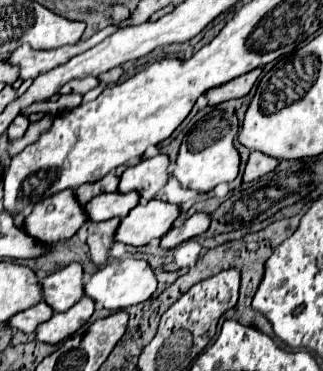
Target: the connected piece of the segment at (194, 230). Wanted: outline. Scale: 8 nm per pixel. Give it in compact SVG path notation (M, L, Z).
M193 214L193 216L189 216L185 222L183 222L183 226L181 228L173 228L173 232L169 232L169 234L165 234L163 238L161 238L161 242L159 242L159 246L161 248L165 248L165 250L171 250L171 248L175 248L177 244L181 244L181 242L185 242L185 240L189 240L189 238L195 238L195 236L199 236L199 234L203 234L207 228L209 228L209 222L211 222L211 216L209 214Z

